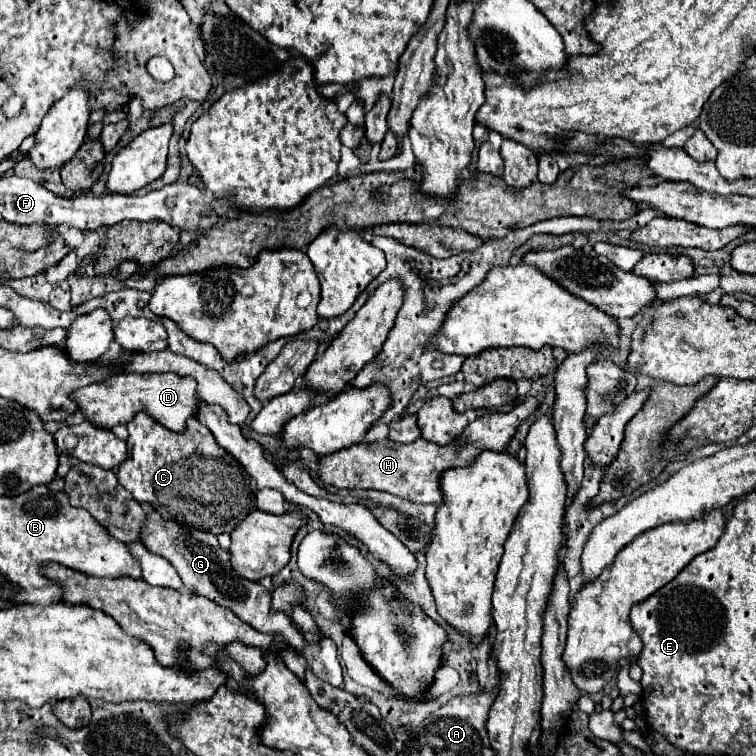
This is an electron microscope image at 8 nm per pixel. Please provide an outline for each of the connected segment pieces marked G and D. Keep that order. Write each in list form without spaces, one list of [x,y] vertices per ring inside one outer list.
[[[150,508],[146,512],[146,520],[140,530],[140,540],[152,554],[164,556],[176,568],[176,572],[180,574],[188,590],[198,592],[200,596],[206,596],[214,600],[216,604],[222,604],[224,608],[230,608],[242,622],[250,624],[252,628],[260,632],[282,634],[304,658],[312,658],[320,650],[320,646],[312,646],[304,642],[302,634],[292,626],[290,618],[284,612],[270,612],[270,592],[256,582],[248,582],[246,578],[240,578],[232,570],[228,550],[220,548],[214,534],[196,530],[196,528],[188,528],[188,526],[180,526],[174,520],[164,520],[158,510]]]
[[[114,374],[108,376],[102,382],[94,382],[90,386],[84,386],[70,394],[70,398],[76,402],[78,412],[86,416],[88,422],[92,422],[96,428],[110,430],[118,424],[128,424],[136,412],[148,412],[156,422],[170,430],[184,428],[186,420],[196,414],[196,382],[192,378],[180,378],[172,374]]]

